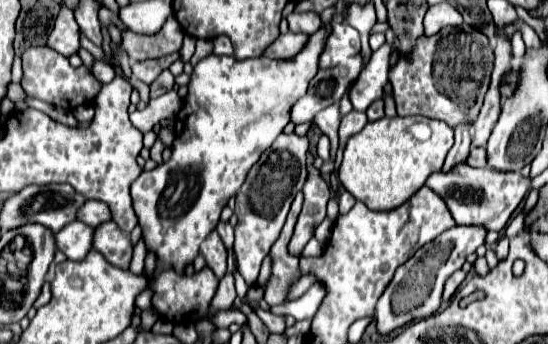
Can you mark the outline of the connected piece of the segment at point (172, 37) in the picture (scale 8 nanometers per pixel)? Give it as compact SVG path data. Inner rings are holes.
M167 17L161 31L157 31L153 35L133 33L131 29L121 31L121 43L119 45L129 55L131 63L137 63L137 61L145 61L145 59L165 57L169 53L179 51L183 37L185 37L185 33L179 27L177 19Z

